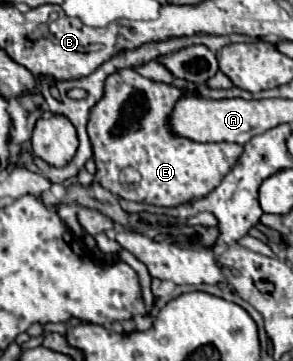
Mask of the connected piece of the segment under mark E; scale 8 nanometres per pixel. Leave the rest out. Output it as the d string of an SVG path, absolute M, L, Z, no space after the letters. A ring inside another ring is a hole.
M121 69L107 77L105 95L93 107L87 125L97 165L97 183L123 199L163 207L177 207L181 203L201 199L213 191L217 183L221 183L241 157L241 145L195 143L173 135L167 127L167 117L179 97L179 89L149 81L133 69ZM125 167L133 167L141 173L139 187L125 189L119 183L119 173Z

